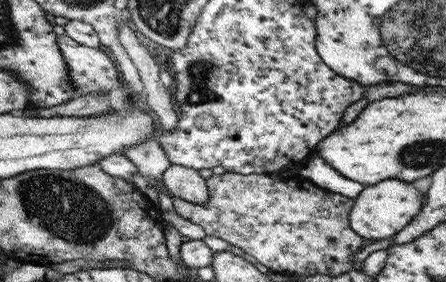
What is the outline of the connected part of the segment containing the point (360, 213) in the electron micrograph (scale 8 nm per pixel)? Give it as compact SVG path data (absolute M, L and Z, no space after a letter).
M389 178L378 184L364 187L357 196L353 210L349 214L349 222L362 238L376 241L393 237L421 213L427 195L420 192L416 186L402 181L399 178Z

